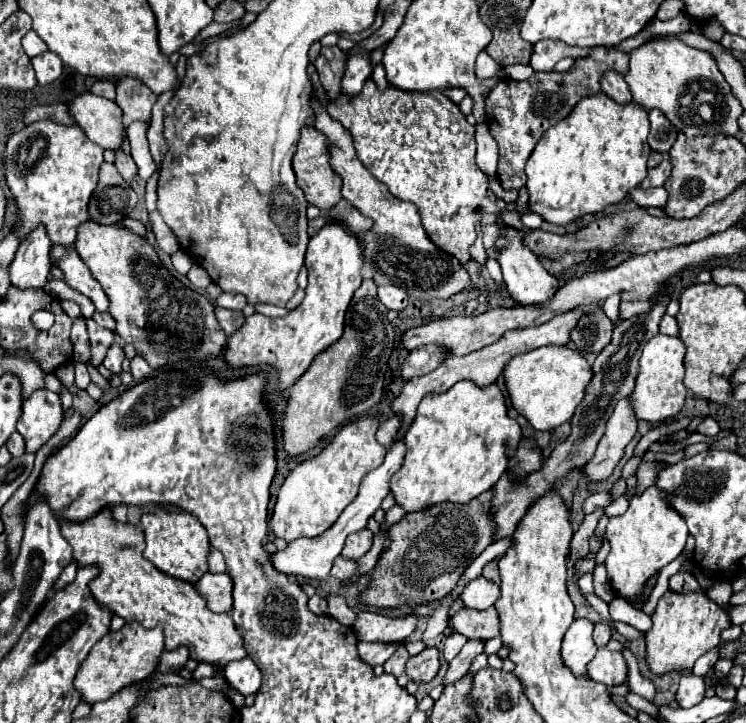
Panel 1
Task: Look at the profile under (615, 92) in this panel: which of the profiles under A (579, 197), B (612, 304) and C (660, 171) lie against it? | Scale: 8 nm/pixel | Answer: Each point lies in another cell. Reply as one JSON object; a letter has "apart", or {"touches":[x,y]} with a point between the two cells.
{"A":{"touches":[614,99]},"B":"apart","C":"apart"}

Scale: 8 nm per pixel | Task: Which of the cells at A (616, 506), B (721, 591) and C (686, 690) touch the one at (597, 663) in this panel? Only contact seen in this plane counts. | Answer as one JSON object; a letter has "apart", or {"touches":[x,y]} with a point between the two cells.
{"A":"apart","B":"apart","C":"apart"}

